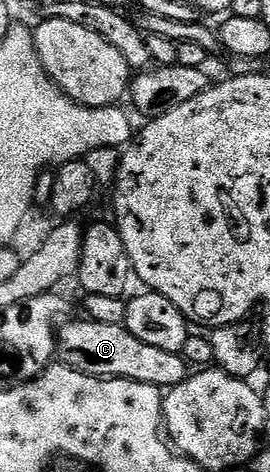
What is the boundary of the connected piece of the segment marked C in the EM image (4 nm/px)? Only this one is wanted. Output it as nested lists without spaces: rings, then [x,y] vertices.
[[[88,318],[80,319],[81,320],[70,319],[68,322],[65,322],[70,322],[70,324],[65,324],[63,326],[60,325],[59,331],[57,333],[57,352],[59,353],[60,359],[66,366],[73,368],[76,372],[82,372],[83,374],[87,374],[88,376],[104,376],[106,380],[134,380],[135,382],[147,382],[151,386],[155,386],[156,388],[162,390],[168,390],[170,388],[174,388],[175,386],[179,386],[183,381],[186,380],[186,378],[188,378],[188,376],[190,376],[190,365],[186,363],[186,360],[182,356],[182,353],[168,352],[167,350],[158,350],[157,347],[151,346],[149,343],[143,342],[139,338],[135,338],[135,334],[131,334],[128,330],[126,330],[124,324],[116,324],[115,326],[111,326],[107,322],[95,322],[94,320],[90,320]]]

